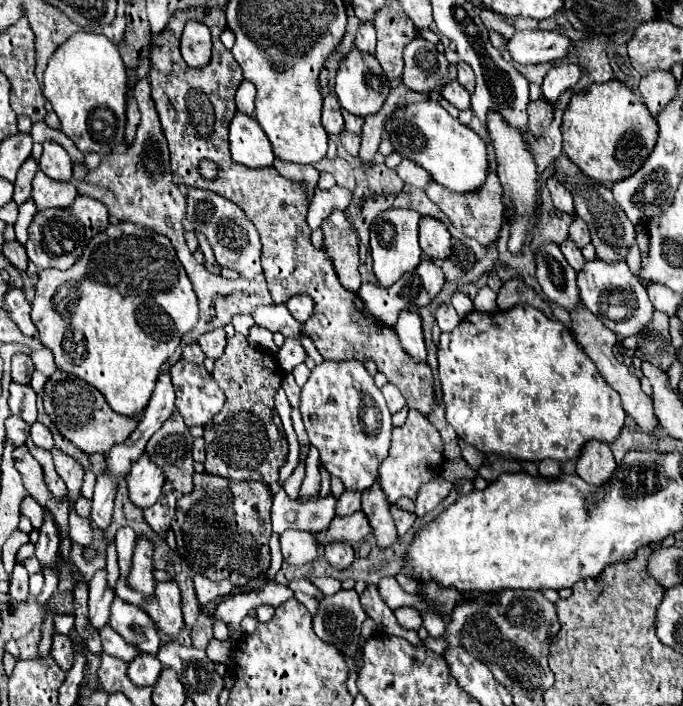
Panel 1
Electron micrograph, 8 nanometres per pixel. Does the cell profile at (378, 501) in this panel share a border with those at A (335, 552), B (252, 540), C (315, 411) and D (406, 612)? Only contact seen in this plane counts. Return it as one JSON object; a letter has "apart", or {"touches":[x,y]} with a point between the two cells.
{"A":"apart","B":"apart","C":{"touches":[370,488]},"D":"apart"}

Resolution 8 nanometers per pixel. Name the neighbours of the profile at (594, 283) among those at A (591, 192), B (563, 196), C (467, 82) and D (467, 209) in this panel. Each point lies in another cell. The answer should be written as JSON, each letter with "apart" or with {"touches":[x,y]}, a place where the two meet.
{"A":{"touches":[607,261]},"B":"apart","C":"apart","D":"apart"}

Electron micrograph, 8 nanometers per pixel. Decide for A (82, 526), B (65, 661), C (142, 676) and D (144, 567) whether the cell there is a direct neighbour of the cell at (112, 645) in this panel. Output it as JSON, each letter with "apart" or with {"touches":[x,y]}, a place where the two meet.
{"A":"apart","B":"apart","C":{"touches":[133,657]},"D":"apart"}

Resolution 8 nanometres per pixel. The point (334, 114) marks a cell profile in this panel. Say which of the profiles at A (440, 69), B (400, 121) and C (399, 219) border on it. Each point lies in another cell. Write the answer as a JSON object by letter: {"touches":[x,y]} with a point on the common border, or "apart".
{"A":"apart","B":"apart","C":"apart"}

